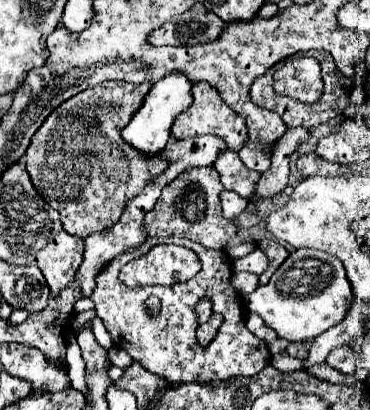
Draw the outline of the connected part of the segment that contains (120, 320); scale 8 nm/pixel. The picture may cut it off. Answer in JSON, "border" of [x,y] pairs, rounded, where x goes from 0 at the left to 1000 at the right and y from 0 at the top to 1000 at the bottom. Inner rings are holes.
{"border":[[[395,580],[395,590],[373,605],[357,605],[324,624],[314,624],[286,659],[276,659],[259,673],[259,702],[243,717],[243,732],[259,741],[265,771],[281,780],[292,815],[303,820],[308,839],[330,854],[341,854],[362,878],[373,878],[395,902],[443,917],[470,941],[503,937],[503,932],[584,932],[584,927],[616,927],[627,917],[686,917],[697,912],[724,883],[730,883],[730,854],[719,834],[708,834],[697,820],[686,820],[659,780],[654,756],[638,732],[638,707],[622,693],[627,673],[627,644],[605,610],[573,610],[535,590],[497,585],[503,605],[519,605],[546,639],[546,663],[530,668],[530,678],[476,693],[465,702],[443,698],[400,698],[400,702],[346,702],[324,688],[319,663],[324,654],[395,620],[416,595],[486,595],[486,580]],[[400,722],[432,727],[432,761],[422,771],[405,771],[395,761],[395,727]],[[541,727],[568,727],[578,737],[578,761],[600,766],[611,785],[600,790],[589,820],[562,839],[541,844],[530,829],[530,800],[535,778],[524,766],[524,741]]]}

